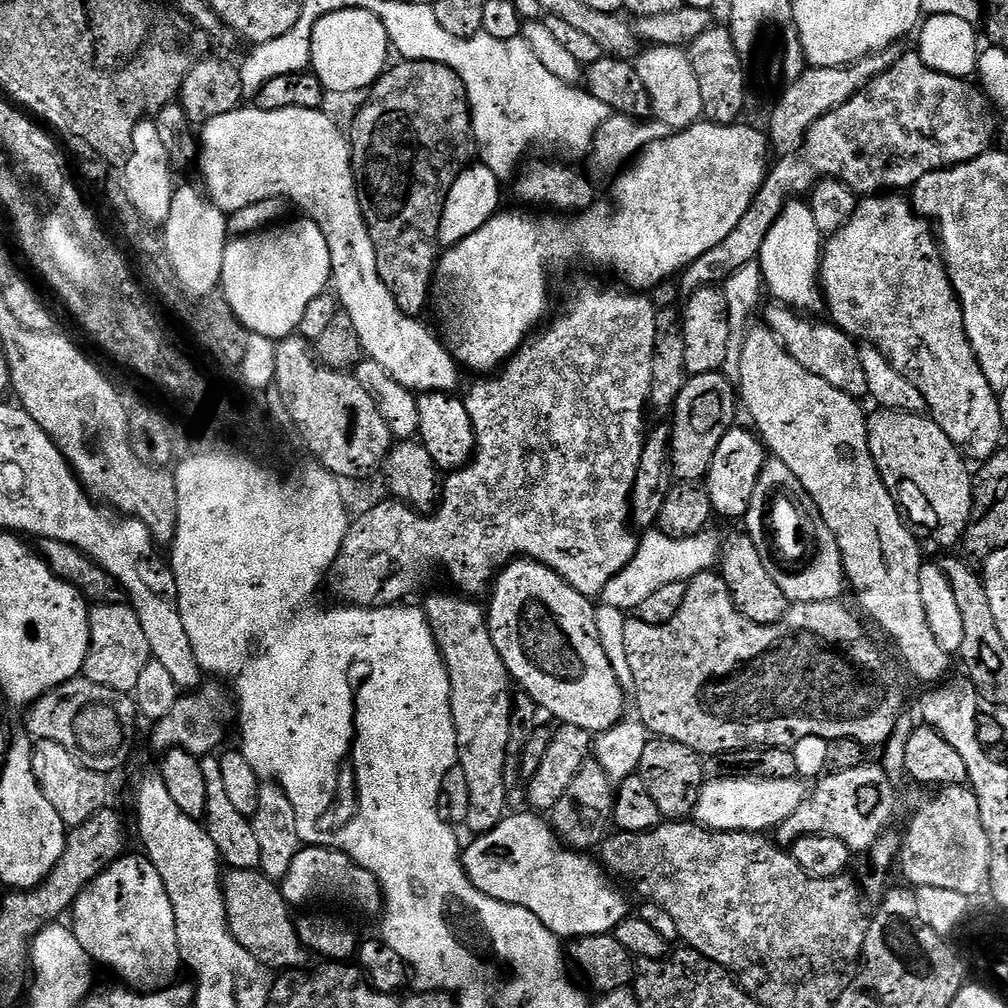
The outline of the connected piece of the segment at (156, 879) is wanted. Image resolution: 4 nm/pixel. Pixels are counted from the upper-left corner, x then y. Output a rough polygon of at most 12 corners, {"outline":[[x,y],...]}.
{"outline":[[125,854],[84,889],[72,933],[136,990],[182,961],[170,894]]}

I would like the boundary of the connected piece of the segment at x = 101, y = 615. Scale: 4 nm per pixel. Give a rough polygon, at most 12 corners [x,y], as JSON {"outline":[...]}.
{"outline":[[127,603],[89,611],[83,679],[131,694],[152,659]]}

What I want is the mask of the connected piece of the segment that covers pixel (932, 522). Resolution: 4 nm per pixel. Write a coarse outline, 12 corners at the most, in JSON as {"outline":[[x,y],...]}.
{"outline":[[880,408],[868,445],[921,541],[959,545],[973,473],[936,421]]}

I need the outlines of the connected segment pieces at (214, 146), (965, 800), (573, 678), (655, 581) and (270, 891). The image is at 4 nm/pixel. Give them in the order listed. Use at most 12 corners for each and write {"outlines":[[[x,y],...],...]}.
{"outlines":[[[241,106],[199,129],[223,212],[297,204],[338,304],[414,394],[462,369],[378,274],[349,137],[315,108]],[[968,786],[912,816],[898,868],[917,889],[989,887],[990,838]],[[535,560],[501,571],[488,629],[556,722],[625,719],[596,608]],[[712,530],[639,537],[634,558],[600,591],[631,613],[658,586],[713,571]],[[255,868],[223,877],[228,925],[265,969],[310,953],[277,881]]]}

